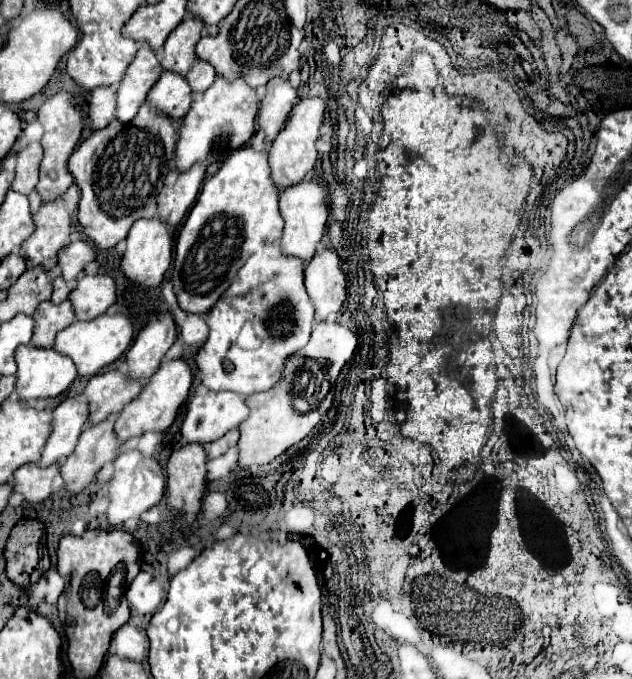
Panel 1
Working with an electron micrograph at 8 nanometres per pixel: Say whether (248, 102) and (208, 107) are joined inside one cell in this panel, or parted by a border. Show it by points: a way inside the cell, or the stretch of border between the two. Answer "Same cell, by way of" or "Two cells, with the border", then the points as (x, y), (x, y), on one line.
Same cell, by way of (250, 97)

